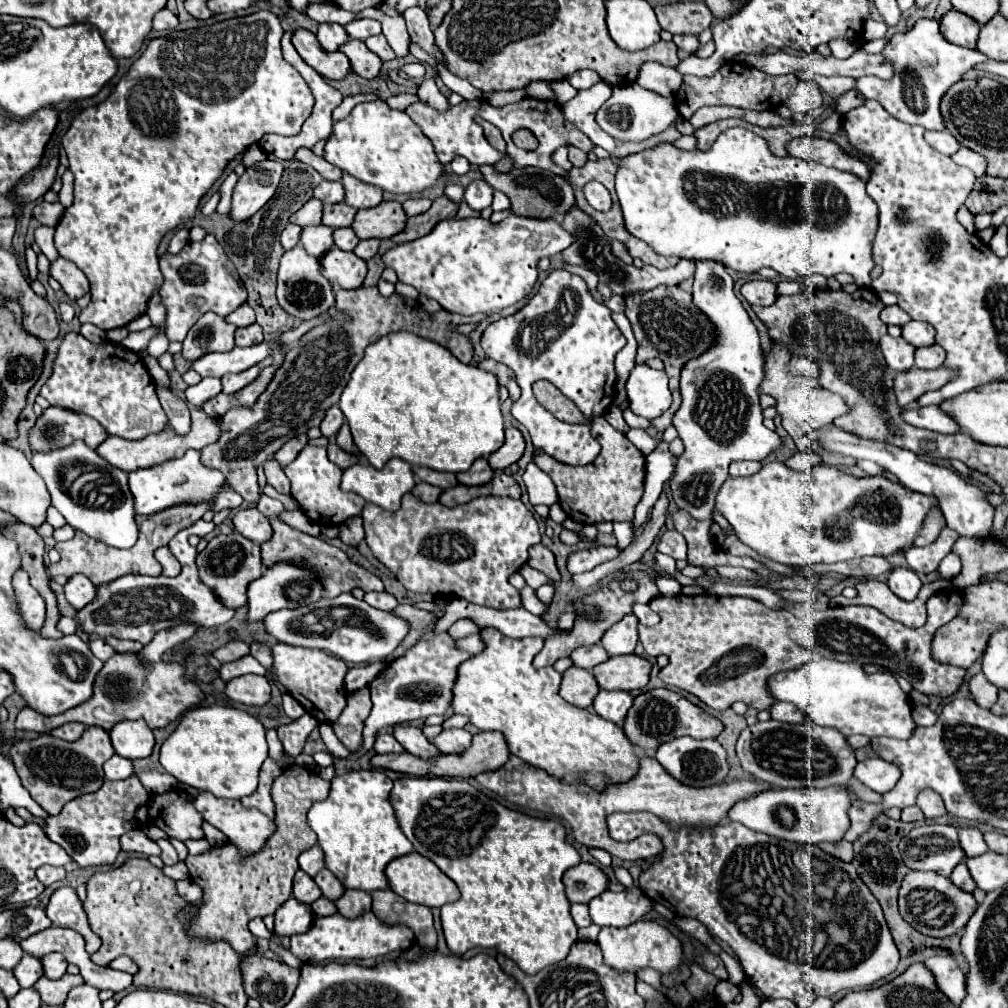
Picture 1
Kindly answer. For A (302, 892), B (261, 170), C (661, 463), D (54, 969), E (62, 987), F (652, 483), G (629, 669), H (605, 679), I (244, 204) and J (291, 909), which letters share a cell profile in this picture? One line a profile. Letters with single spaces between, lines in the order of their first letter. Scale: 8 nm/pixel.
A
B I
C F
D
E
G H
J

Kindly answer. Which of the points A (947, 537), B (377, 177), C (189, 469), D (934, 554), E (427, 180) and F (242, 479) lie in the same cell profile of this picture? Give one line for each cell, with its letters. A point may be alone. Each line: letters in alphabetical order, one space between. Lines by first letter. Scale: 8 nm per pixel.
A D
B E
C
F

